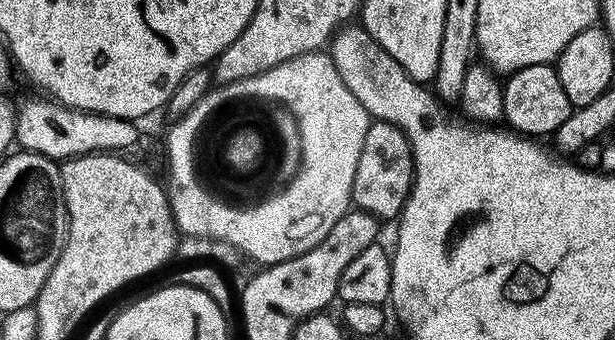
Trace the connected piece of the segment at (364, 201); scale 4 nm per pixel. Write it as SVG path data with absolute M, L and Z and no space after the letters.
M373 120L363 141L358 165L355 166L352 203L360 211L369 212L378 221L396 221L405 208L413 188L413 151L409 140L393 124Z

